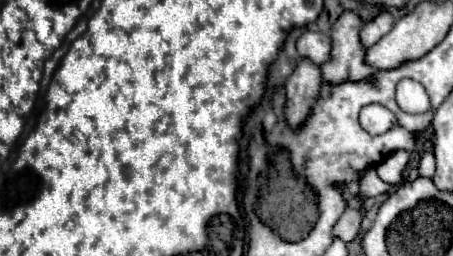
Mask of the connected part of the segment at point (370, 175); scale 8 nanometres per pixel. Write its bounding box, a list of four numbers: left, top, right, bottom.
[358,167,394,197]

